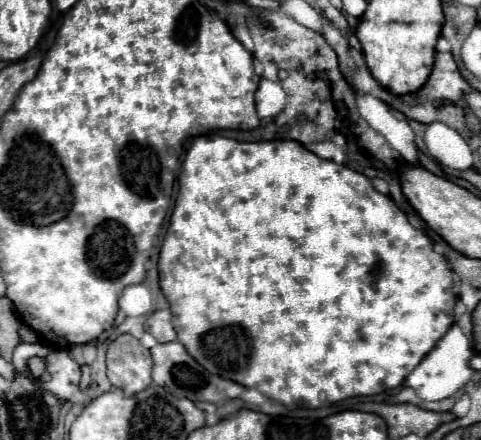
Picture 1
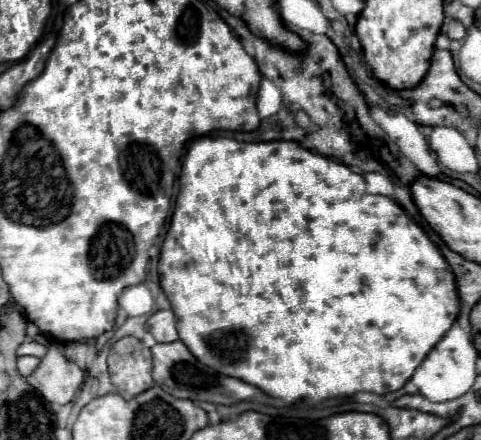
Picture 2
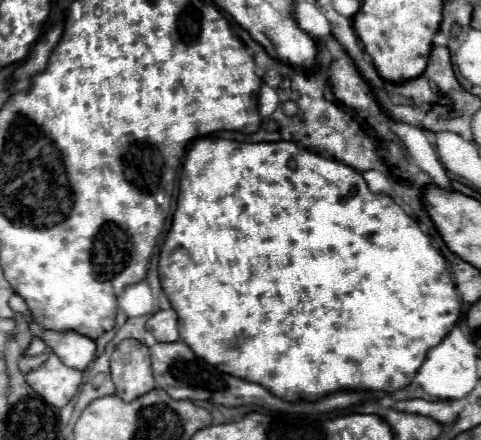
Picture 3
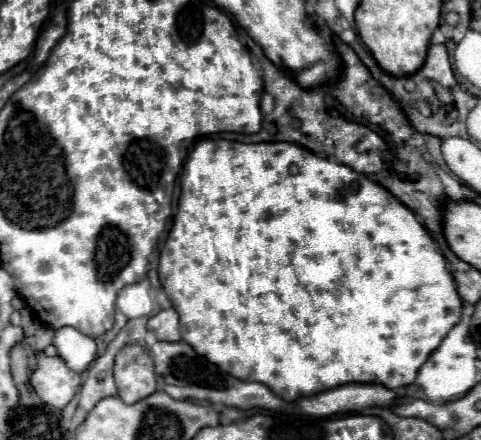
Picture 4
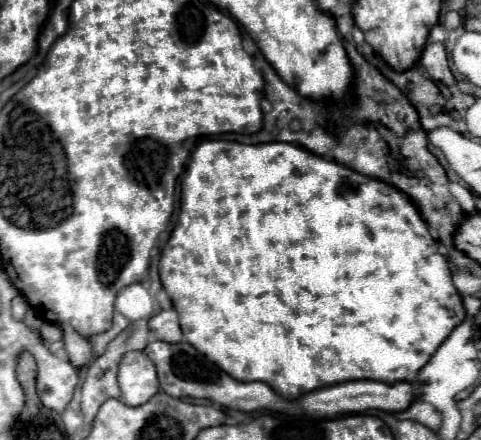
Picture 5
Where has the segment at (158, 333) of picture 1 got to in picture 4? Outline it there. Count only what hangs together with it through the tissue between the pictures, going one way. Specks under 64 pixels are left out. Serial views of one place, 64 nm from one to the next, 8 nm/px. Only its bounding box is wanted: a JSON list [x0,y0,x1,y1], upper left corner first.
[148,308,180,342]

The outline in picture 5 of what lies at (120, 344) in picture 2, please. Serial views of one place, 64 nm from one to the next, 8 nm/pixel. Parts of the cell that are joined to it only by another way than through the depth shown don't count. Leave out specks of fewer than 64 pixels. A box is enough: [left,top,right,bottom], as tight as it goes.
[118,352,160,406]

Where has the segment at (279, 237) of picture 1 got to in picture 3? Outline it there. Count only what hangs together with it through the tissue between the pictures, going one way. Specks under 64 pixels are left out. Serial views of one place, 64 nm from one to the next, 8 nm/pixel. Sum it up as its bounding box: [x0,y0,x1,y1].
[158,138,462,402]

